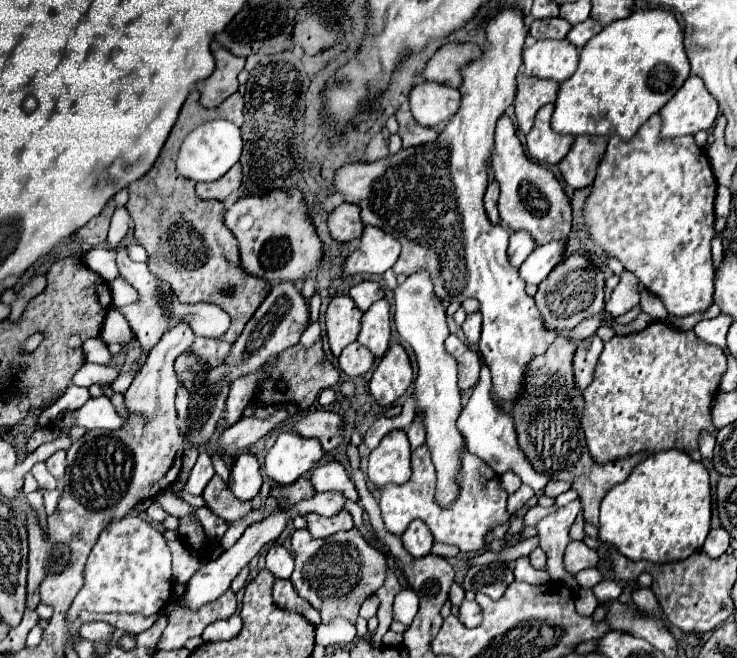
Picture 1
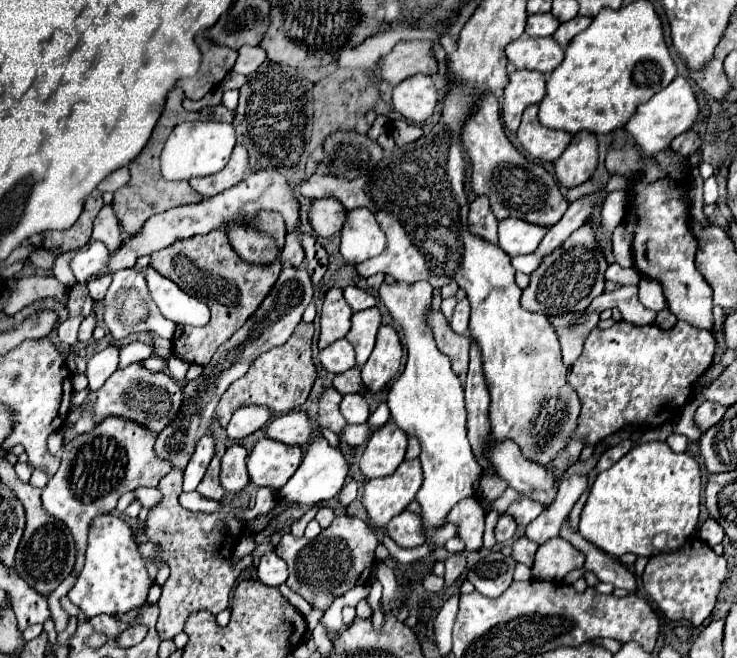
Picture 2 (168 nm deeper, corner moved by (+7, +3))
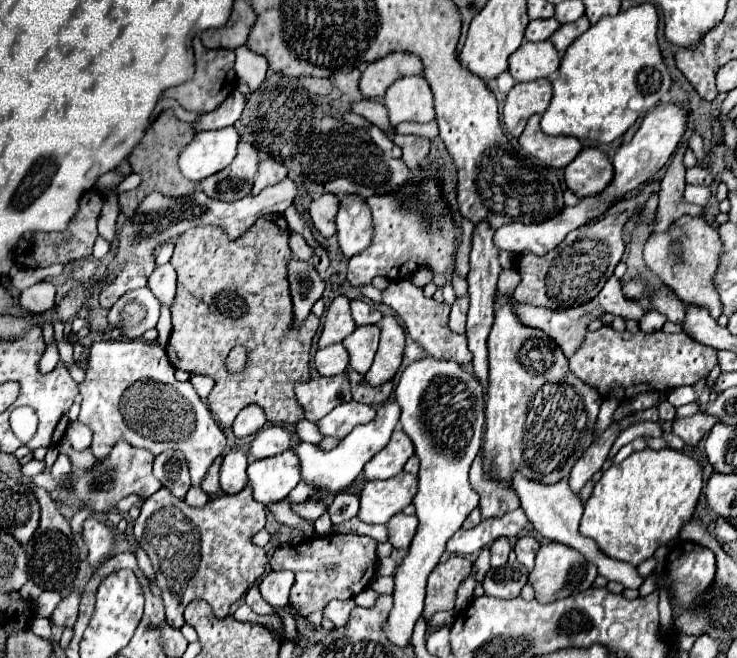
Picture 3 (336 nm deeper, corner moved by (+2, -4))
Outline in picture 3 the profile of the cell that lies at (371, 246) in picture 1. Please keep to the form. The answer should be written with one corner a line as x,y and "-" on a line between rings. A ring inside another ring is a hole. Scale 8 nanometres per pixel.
347,194
339,204
335,222
339,246
347,258
353,258
369,248
373,240
373,218
371,208
361,196

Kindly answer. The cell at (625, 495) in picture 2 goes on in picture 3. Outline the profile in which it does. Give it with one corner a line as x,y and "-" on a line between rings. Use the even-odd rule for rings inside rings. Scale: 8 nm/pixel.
671,448
633,452
619,466
611,466
595,484
579,530
583,536
593,538
603,554
639,566
659,546
679,538
681,528
693,518
701,488
701,466
687,454

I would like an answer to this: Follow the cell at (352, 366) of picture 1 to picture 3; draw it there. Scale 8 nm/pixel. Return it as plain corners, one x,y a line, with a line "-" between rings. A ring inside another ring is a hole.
343,344
319,348
315,354
315,368
321,376
337,376
349,368
349,354

